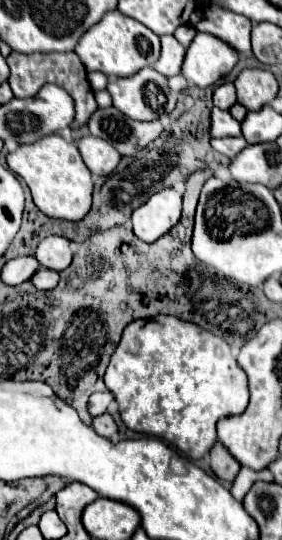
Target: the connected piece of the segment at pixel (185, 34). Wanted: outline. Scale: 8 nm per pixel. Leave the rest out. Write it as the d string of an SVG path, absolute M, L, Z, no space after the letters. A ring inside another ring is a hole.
M181 25L173 35L175 35L181 43L185 43L185 47L189 47L189 43L191 43L193 37L195 37L195 33L197 33L197 31L195 31L191 25Z

